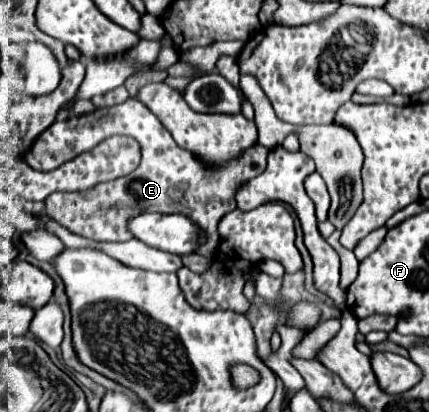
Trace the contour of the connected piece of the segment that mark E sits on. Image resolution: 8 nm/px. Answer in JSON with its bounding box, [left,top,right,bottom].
[24,98,268,258]

